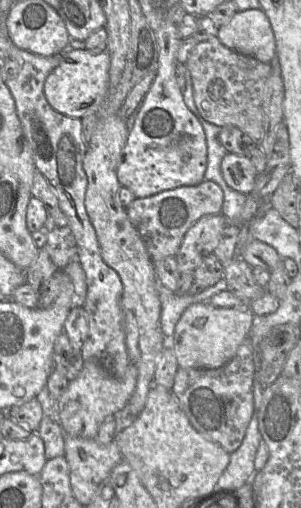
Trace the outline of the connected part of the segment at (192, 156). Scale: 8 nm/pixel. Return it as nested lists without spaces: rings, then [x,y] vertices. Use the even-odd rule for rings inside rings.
[[[163,19],[156,31],[159,45],[159,67],[155,79],[139,106],[132,128],[128,133],[123,158],[117,169],[117,178],[122,187],[129,189],[136,198],[154,196],[163,191],[182,186],[195,186],[205,180],[207,169],[207,143],[204,129],[198,118],[184,102],[183,92],[176,79],[176,53],[183,40],[177,25]]]

